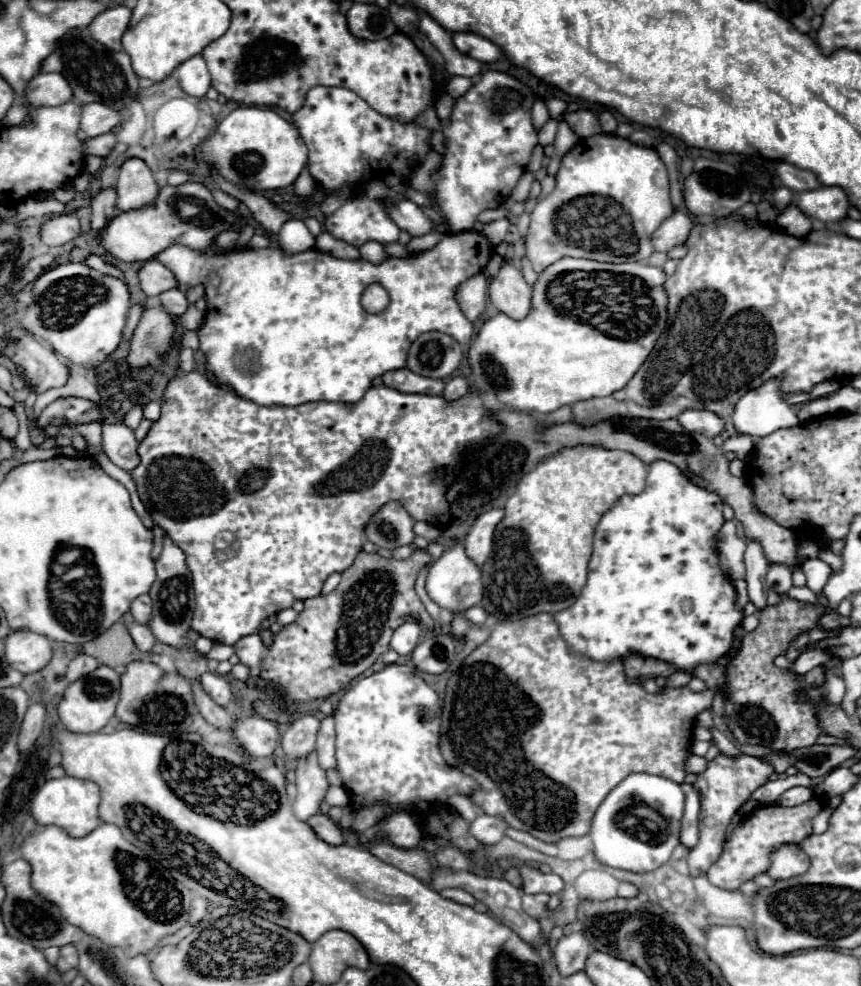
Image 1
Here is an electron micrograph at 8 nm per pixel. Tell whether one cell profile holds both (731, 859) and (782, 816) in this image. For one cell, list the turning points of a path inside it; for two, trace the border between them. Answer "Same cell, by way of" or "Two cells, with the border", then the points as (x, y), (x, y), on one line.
Same cell, by way of (727, 861), (734, 867), (757, 831)

